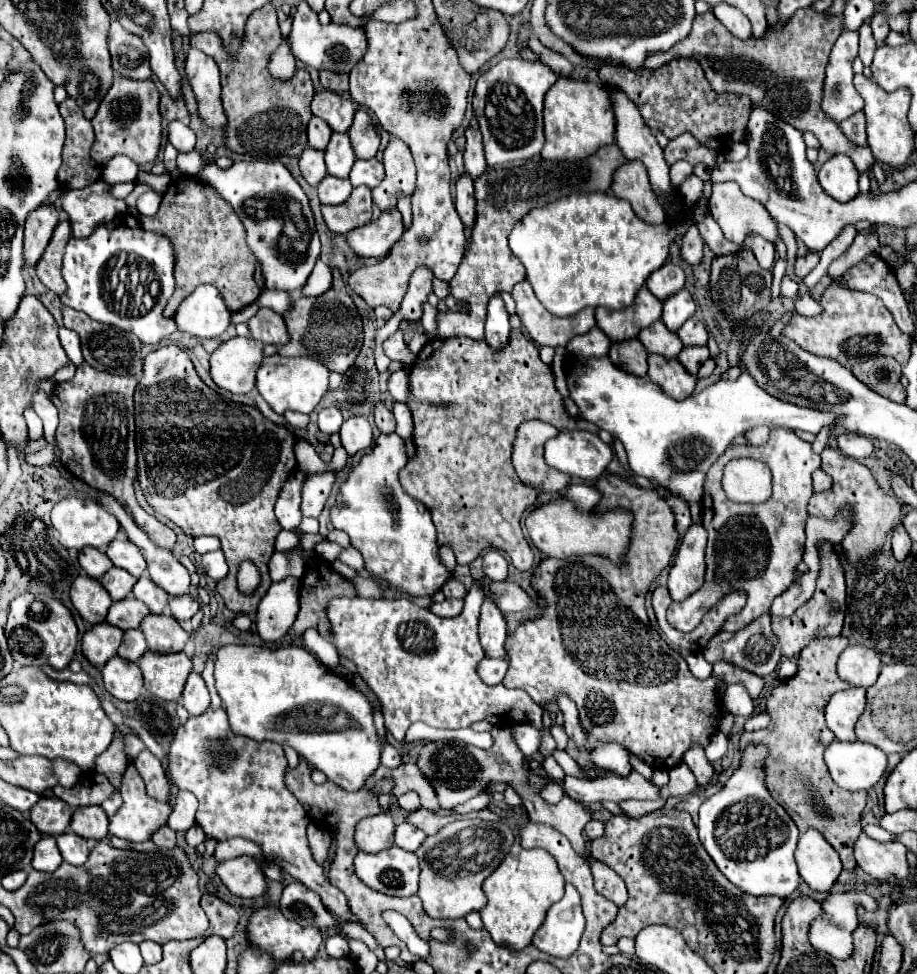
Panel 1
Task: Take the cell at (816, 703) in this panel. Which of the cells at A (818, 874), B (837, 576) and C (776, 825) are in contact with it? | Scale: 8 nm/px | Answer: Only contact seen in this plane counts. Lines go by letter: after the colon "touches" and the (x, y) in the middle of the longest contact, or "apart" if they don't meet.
A: touches (827, 842)
B: touches (815, 638)
C: touches (767, 787)

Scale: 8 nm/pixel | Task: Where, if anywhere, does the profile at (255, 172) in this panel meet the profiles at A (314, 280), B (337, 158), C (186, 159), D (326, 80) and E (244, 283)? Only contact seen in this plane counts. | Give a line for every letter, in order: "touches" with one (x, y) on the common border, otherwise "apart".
A: touches (309, 275)
B: apart
C: touches (199, 169)
D: apart
E: touches (242, 223)

